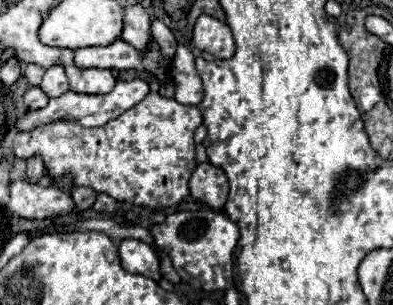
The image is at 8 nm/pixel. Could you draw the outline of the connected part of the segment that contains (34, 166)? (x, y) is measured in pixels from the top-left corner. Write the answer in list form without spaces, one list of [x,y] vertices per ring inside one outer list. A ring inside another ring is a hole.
[[[39,156],[27,160],[27,178],[29,182],[39,182],[39,178],[45,174],[45,164]]]

